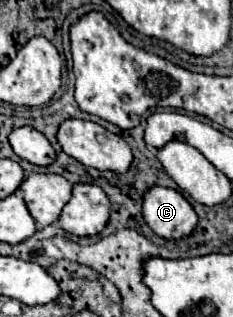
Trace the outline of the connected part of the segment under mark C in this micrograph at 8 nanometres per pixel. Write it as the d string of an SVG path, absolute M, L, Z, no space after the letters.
M154 186L144 194L142 214L154 234L166 240L186 238L198 224L198 216L190 202L180 192L162 186Z

